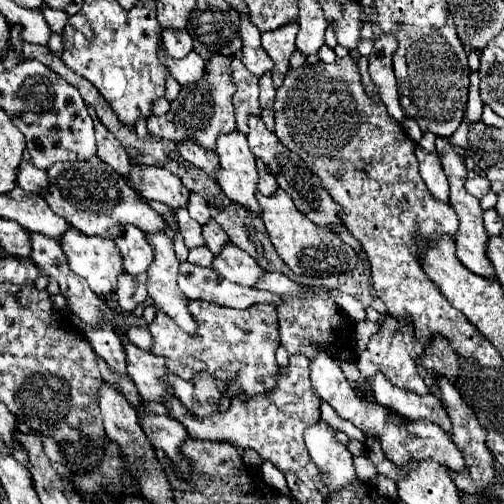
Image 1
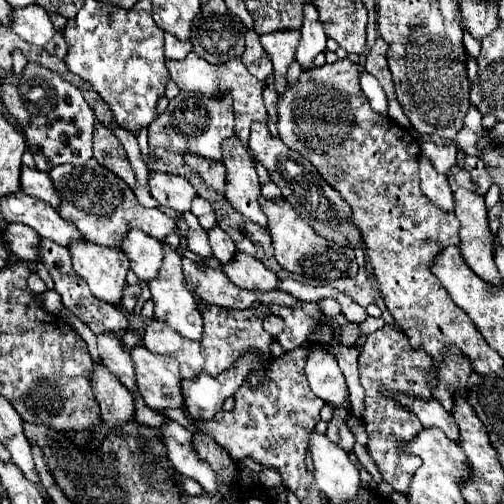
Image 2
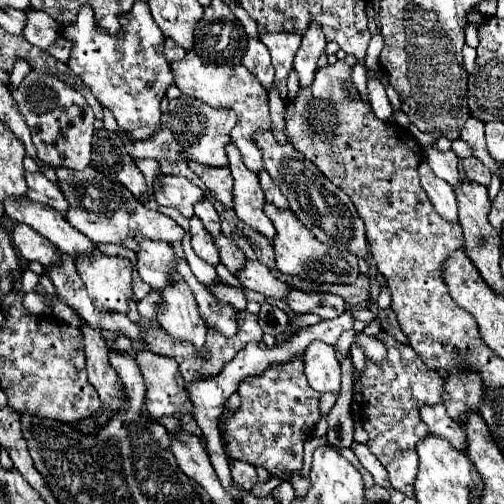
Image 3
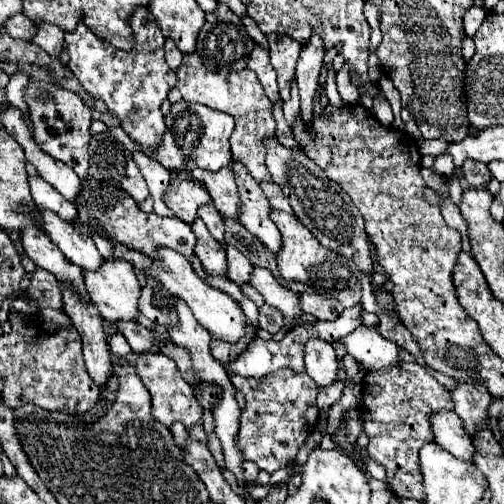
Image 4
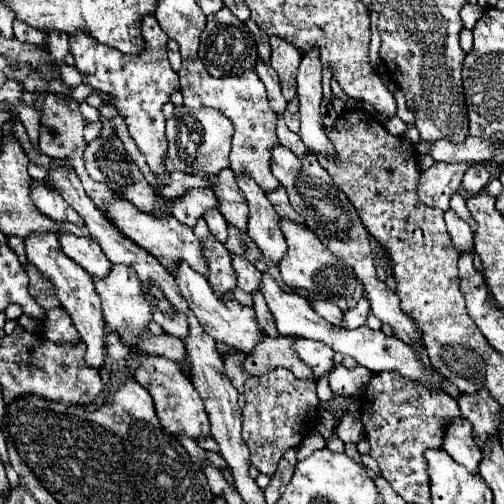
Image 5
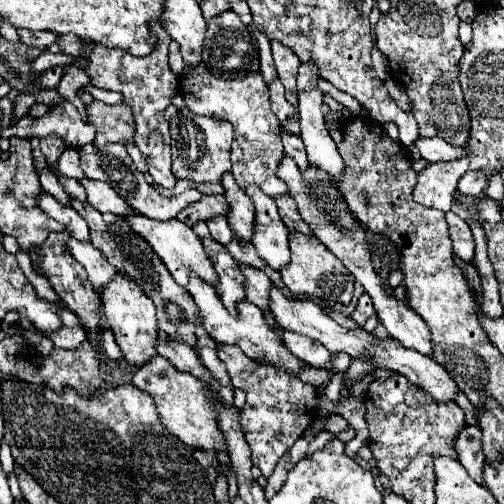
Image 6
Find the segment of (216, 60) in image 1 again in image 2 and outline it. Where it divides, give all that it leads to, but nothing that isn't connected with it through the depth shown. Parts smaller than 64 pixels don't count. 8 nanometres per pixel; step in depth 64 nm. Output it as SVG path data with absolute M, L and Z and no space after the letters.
M180 92L170 100L170 106L160 114L148 130L148 148L176 150L180 154L196 154L212 162L222 162L222 142L232 136L234 112L230 100L208 100L206 96L196 96L194 92Z

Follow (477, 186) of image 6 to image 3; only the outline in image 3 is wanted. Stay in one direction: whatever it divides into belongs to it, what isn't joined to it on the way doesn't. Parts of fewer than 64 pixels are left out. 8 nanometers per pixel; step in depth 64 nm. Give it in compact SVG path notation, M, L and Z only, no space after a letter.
M464 158L462 160L462 170L464 170L466 180L470 180L470 182L478 182L482 186L490 184L492 174L490 174L490 170L478 158Z

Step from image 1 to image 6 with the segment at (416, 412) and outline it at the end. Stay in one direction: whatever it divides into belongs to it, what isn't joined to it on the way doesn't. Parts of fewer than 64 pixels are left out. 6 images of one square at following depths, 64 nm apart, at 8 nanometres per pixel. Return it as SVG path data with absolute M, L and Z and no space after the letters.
M466 426L464 432L456 438L456 450L460 464L468 470L468 474L478 482L484 484L484 452L482 452L482 432L478 426Z

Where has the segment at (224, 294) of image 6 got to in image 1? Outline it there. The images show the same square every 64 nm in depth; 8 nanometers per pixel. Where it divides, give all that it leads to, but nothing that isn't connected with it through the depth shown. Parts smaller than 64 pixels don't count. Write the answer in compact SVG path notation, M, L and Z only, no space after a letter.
M180 208L176 210L176 220L180 224L180 234L184 236L184 244L188 248L198 248L198 246L206 246L204 244L204 238L202 238L202 226L190 218L188 210L186 208Z

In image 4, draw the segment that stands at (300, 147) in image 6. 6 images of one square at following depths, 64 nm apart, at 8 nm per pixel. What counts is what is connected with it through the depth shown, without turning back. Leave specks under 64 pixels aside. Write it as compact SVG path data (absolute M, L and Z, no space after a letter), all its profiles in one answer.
M276 104L276 106L272 108L272 114L274 114L274 120L276 120L276 138L278 138L278 142L280 142L280 144L284 144L286 148L300 150L302 146L296 142L292 128L290 128L290 126L288 126L288 122L284 120L282 104Z

